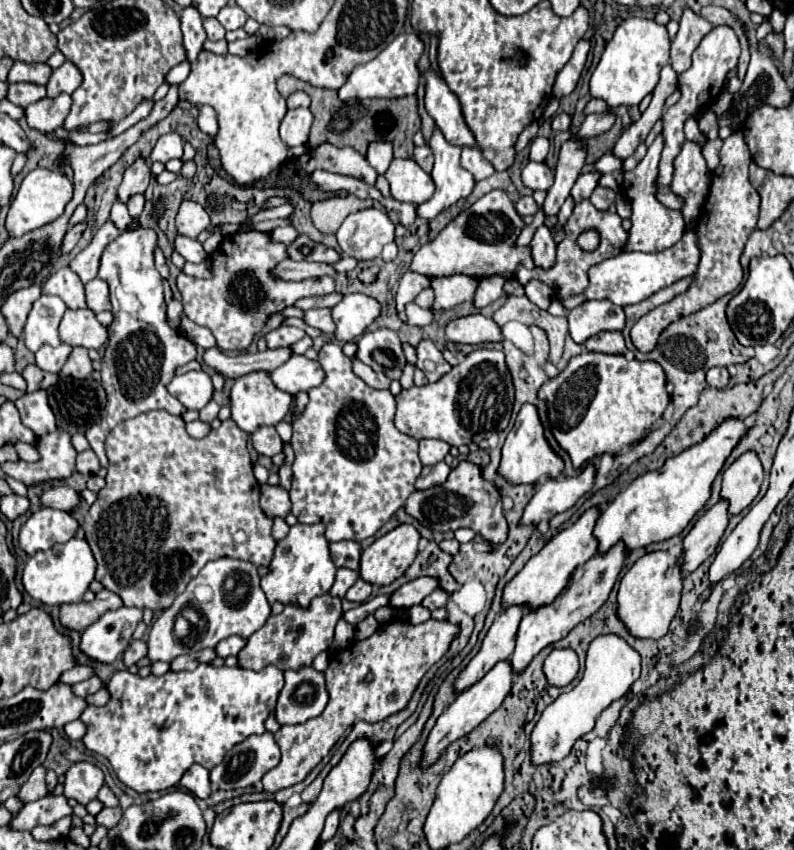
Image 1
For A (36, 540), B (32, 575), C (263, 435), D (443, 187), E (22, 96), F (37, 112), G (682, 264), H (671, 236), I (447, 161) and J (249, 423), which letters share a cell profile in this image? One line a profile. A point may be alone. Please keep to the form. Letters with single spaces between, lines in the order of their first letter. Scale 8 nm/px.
A
B
C
D I
E
F
G
H
J

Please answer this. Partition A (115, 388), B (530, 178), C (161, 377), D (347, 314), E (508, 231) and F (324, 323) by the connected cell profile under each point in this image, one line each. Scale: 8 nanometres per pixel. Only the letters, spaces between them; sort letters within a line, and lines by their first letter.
A C
B
D
E
F

